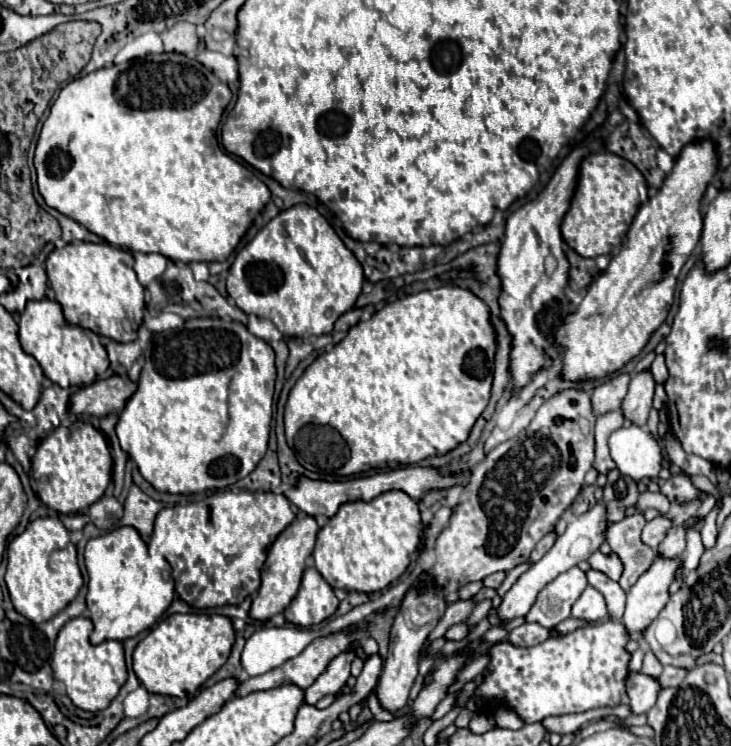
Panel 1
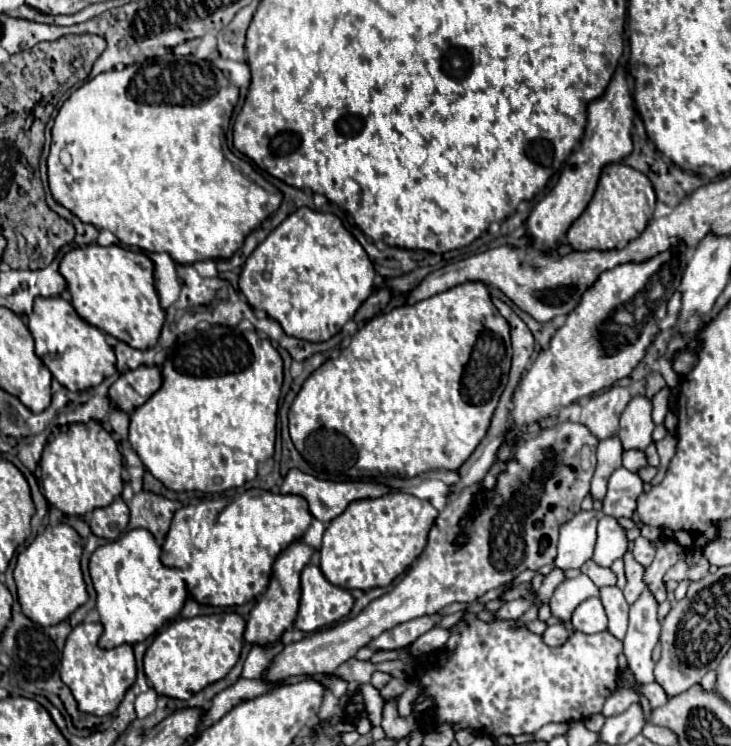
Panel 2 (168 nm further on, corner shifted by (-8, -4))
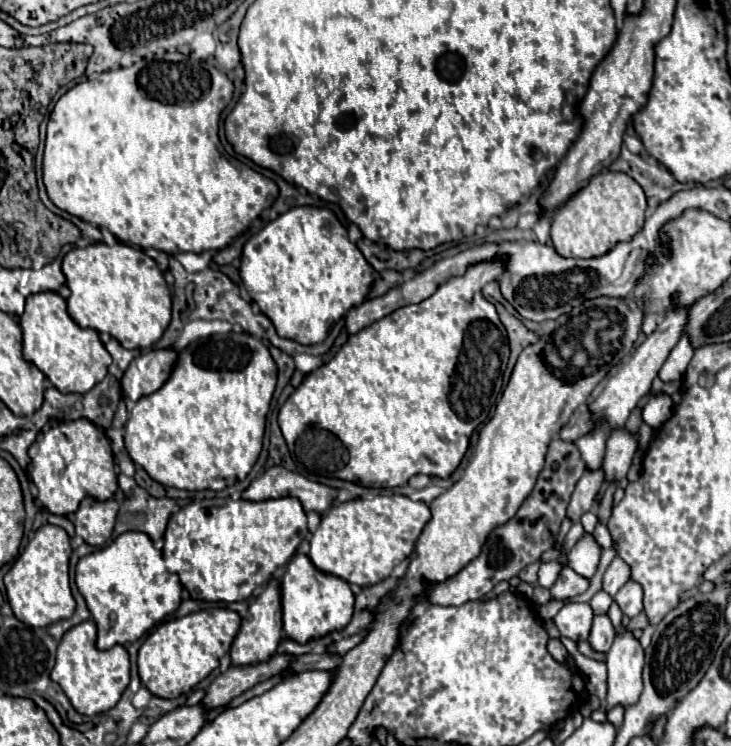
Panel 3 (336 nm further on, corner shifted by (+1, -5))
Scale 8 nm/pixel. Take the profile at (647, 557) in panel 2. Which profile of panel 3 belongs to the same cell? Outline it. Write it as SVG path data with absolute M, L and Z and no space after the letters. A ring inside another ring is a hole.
M616 556L612 560L612 564L608 566L606 574L604 574L604 580L602 580L602 588L610 594L610 596L616 596L616 592L630 580L630 566L620 558Z

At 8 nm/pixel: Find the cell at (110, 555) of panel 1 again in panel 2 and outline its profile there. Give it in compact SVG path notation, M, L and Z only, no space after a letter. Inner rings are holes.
M147 529L127 531L121 539L105 543L91 555L89 573L97 591L97 611L105 627L99 639L101 649L145 641L183 609L187 597L183 573L165 567L159 555L161 547Z

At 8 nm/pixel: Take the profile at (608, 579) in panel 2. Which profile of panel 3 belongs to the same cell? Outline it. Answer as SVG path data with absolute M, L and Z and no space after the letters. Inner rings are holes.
M564 566L560 570L558 580L550 588L550 592L552 592L552 598L564 600L564 598L570 598L570 596L576 596L576 594L586 592L588 586L590 586L590 580L588 578L582 578L580 574L576 574L574 570L570 570L570 566Z

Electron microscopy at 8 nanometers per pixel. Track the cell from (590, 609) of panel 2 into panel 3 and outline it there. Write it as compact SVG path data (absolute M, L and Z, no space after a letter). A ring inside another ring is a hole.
M564 604L562 610L554 616L554 624L558 626L560 634L574 640L574 642L580 642L580 640L586 640L588 634L590 634L590 628L592 628L592 608L590 604Z

